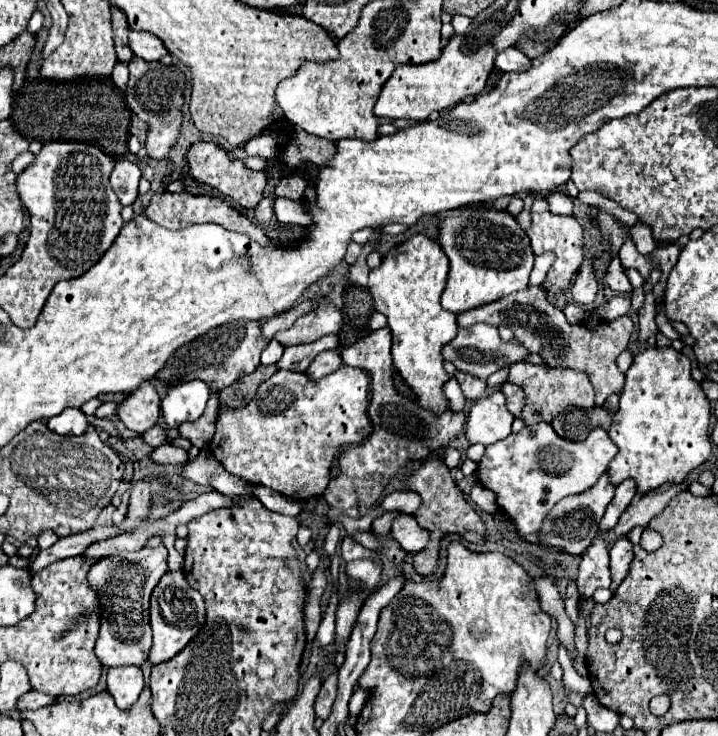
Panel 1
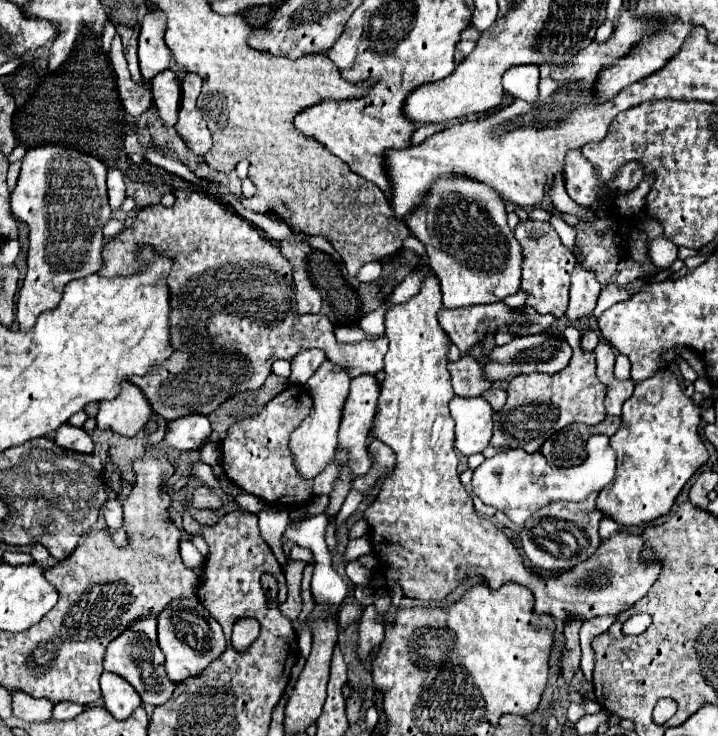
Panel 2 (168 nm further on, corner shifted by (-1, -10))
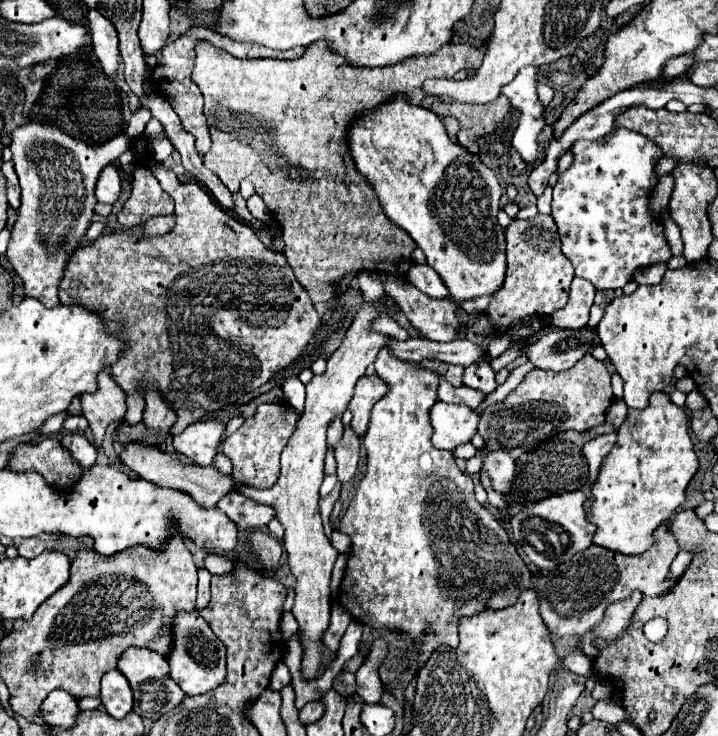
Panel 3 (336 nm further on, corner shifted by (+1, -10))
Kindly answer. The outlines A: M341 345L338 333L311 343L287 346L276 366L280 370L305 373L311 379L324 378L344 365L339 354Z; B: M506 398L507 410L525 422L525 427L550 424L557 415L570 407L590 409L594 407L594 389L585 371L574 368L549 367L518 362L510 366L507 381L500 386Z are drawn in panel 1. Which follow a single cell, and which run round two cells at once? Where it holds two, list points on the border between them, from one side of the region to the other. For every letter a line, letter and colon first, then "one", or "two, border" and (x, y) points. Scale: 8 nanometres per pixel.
A: two, border (338, 350), (326, 349), (320, 352), (303, 372)
B: two, border (507, 381), (516, 384), (523, 393), (523, 405), (518, 416)

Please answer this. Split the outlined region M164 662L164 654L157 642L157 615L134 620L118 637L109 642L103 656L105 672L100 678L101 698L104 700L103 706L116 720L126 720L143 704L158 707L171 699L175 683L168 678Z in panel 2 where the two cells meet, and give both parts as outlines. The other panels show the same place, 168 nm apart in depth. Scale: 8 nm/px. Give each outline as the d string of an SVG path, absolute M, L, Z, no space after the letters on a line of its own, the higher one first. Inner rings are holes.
M147 615L133 621L109 642L103 656L103 669L125 678L138 692L143 704L155 707L167 703L175 691L164 669L165 657L157 642L157 615Z
M105 671L101 674L100 684L103 706L116 720L126 720L136 708L143 705L138 692L122 676Z

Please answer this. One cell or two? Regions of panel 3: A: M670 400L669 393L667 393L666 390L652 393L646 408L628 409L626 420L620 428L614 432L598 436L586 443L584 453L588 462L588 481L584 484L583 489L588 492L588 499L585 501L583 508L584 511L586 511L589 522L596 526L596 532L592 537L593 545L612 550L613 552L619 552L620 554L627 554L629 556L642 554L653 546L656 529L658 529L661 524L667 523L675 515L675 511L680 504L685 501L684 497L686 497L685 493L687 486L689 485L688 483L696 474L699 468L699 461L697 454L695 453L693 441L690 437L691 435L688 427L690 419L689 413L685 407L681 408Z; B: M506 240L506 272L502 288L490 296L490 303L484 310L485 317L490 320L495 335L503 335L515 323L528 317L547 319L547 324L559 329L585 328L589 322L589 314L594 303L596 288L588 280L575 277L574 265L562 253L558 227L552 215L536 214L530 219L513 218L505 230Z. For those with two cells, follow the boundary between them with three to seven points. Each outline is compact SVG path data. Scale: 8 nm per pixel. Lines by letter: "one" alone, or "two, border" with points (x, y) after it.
A: two, border (616, 431), (615, 443), (601, 461), (598, 474), (587, 491)
B: two, border (574, 276), (569, 285), (567, 301), (561, 308), (546, 318)

